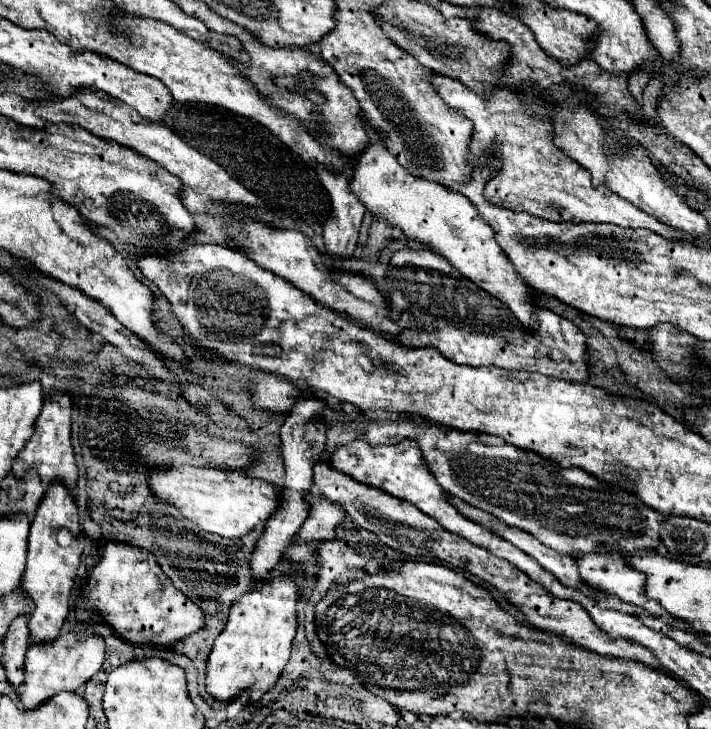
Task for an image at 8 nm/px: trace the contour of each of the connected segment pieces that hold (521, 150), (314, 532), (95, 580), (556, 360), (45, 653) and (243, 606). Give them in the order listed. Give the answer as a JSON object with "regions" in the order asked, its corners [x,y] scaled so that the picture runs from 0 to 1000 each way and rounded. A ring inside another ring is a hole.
{"regions":[[[[609,103],[606,117],[632,150],[640,150],[665,169],[665,188],[660,191],[662,215],[668,221],[677,221],[679,215],[705,221],[705,232],[699,232],[682,251],[682,273],[693,281],[705,281],[727,292],[736,289],[769,303],[840,303],[873,311],[907,311],[941,328],[958,325],[977,331],[966,320],[947,317],[947,311],[921,303],[921,298],[873,273],[851,254],[834,257],[831,237],[783,204],[778,199],[778,188],[772,188],[772,171],[767,171],[767,166],[755,166],[755,160],[767,160],[767,155],[750,155],[750,160],[744,160],[744,155],[738,155],[716,128],[693,128],[693,133],[679,136],[662,122],[646,117],[646,111],[623,103]]],[[[432,682],[435,706],[418,734],[412,734],[412,748],[435,748],[474,739],[474,723],[488,715],[488,704],[477,690],[457,682]]],[[[150,742],[145,748],[145,761],[128,781],[122,805],[114,811],[108,849],[145,852],[159,860],[173,879],[210,885],[243,885],[288,857],[288,841],[260,813],[243,805],[218,761],[170,742]],[[117,819],[120,833],[128,838],[117,838]]],[[[564,342],[553,347],[547,355],[539,380],[533,383],[533,394],[539,405],[547,410],[547,435],[553,440],[561,440],[567,429],[575,429],[581,440],[592,443],[592,449],[572,449],[558,460],[558,468],[570,476],[612,476],[620,481],[632,495],[660,503],[677,503],[677,501],[699,501],[707,506],[722,509],[755,509],[778,520],[795,520],[795,523],[820,523],[826,520],[826,481],[823,481],[823,460],[797,438],[789,432],[752,418],[750,432],[755,435],[755,451],[744,457],[722,429],[716,429],[716,421],[707,418],[702,410],[691,407],[679,396],[674,396],[665,385],[648,380],[632,361],[609,347],[609,344],[584,344],[584,342]]],[[[105,866],[83,871],[77,879],[44,882],[35,901],[35,934],[27,940],[27,956],[35,973],[49,973],[58,962],[66,962],[83,948],[108,948],[120,940],[145,912],[148,879],[142,871],[122,871],[111,877]]],[[[395,789],[367,800],[328,827],[314,868],[302,877],[300,893],[291,904],[291,948],[308,959],[322,962],[350,948],[350,962],[361,964],[378,948],[401,918],[409,898],[409,879],[418,868],[418,800],[409,789]]]]}

